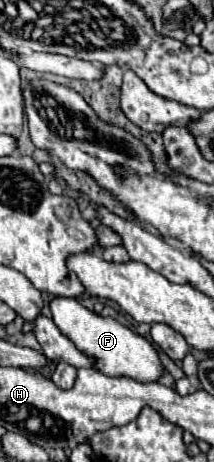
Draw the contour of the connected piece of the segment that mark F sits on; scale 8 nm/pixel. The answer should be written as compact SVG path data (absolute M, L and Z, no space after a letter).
M53 297L49 301L53 323L57 329L73 341L73 345L93 359L93 369L109 377L127 377L137 383L153 383L165 373L159 359L159 351L139 333L115 321L113 317L103 317L95 311L83 307L75 297Z

